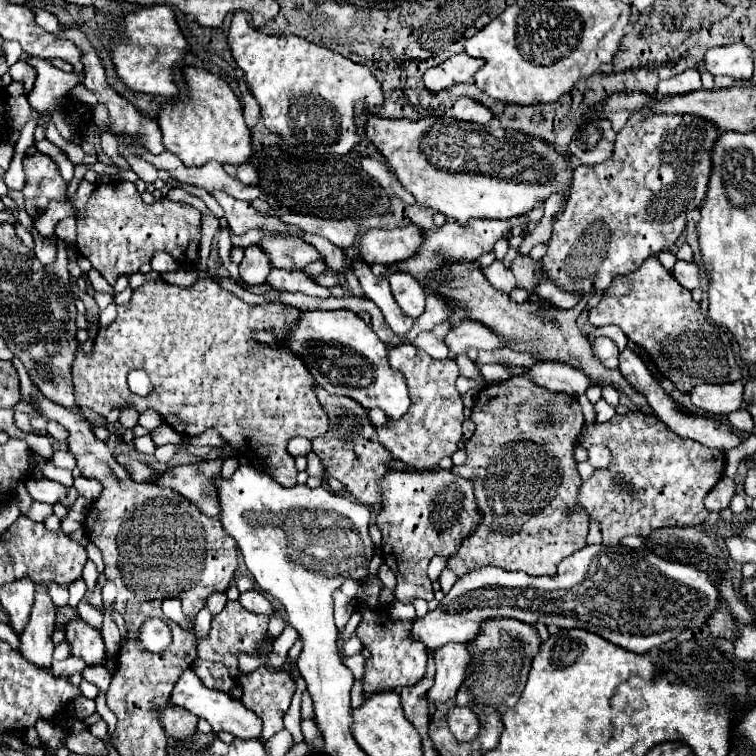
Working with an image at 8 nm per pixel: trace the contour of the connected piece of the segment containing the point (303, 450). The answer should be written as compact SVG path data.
M291 438L287 450L291 456L305 456L307 452L311 452L311 442L307 438Z

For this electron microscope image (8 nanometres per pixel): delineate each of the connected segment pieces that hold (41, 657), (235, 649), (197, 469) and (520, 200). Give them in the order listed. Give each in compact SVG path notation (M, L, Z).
M37 586L35 590L35 604L31 610L29 624L25 626L19 642L21 642L21 656L27 662L33 662L41 668L51 668L51 654L53 654L53 618L55 618L55 604L51 602L49 592L45 586Z
M227 602L227 606L223 608L221 614L213 616L211 620L211 630L207 634L207 638L197 640L197 656L201 660L211 660L211 662L223 662L231 676L237 678L239 668L237 668L237 654L239 652L247 652L247 654L255 654L255 646L259 642L265 640L267 636L267 624L269 618L263 614L253 614L249 610L245 610L239 602Z
M207 460L199 464L187 464L187 466L173 466L165 472L159 472L155 480L149 480L155 486L173 488L179 494L185 494L187 500L191 500L195 506L201 506L201 512L207 516L219 516L219 502L217 502L217 490L211 484L211 476L221 472L223 460Z
M369 116L365 134L377 146L379 154L385 158L389 170L393 170L401 186L415 196L417 204L429 206L459 224L465 224L469 218L507 220L527 214L537 204L543 204L551 192L561 192L563 196L567 196L571 184L571 172L567 172L567 154L559 154L551 144L539 138L507 138L501 128L493 130L491 126L477 126L449 116L427 116L421 120L389 120Z

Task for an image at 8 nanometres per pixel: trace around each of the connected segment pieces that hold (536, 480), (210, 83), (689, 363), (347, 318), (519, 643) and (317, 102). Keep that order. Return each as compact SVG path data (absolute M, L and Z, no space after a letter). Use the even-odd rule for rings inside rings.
M513 376L503 384L489 384L479 392L471 420L477 428L465 444L467 460L461 466L453 466L451 470L453 474L473 482L483 520L475 534L465 538L459 552L449 558L447 568L451 568L459 578L461 574L481 566L509 568L511 572L553 578L553 574L557 574L557 564L585 546L589 530L589 518L581 518L583 510L577 506L577 490L583 480L577 472L573 452L585 426L577 398L565 392L543 390L525 376Z
M195 66L183 68L183 76L189 88L189 98L163 104L157 118L163 132L165 150L173 152L185 166L203 166L209 160L219 164L247 162L251 156L251 134L243 120L241 102L229 84Z
M649 256L633 274L617 276L601 302L589 310L587 320L593 326L619 326L627 338L647 350L659 374L671 380L679 392L689 394L697 384L727 384L745 376L745 370L737 366L731 348L687 348L693 334L703 334L713 330L713 326L701 314L691 292L677 284L657 256Z
M303 310L295 328L283 338L275 336L273 330L257 330L253 336L259 346L287 348L303 358L313 380L329 394L353 398L363 408L377 406L393 420L399 420L411 404L405 378L389 366L385 344L371 326L351 310Z
M491 618L481 622L477 638L471 640L471 664L455 700L465 700L473 710L493 712L497 716L503 714L507 710L507 696L515 696L519 700L527 682L531 660L539 652L539 646L541 638L533 624L513 618Z
M245 12L233 14L227 44L237 66L245 72L251 94L261 106L263 124L293 146L293 150L301 150L305 158L343 156L351 152L359 144L353 112L355 102L383 104L381 86L367 66L355 64L329 48L293 34L261 34L247 22Z

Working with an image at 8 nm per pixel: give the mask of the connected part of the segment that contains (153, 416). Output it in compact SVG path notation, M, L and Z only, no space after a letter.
M145 410L145 412L139 414L139 424L153 430L153 428L157 428L161 424L161 416L155 410Z

